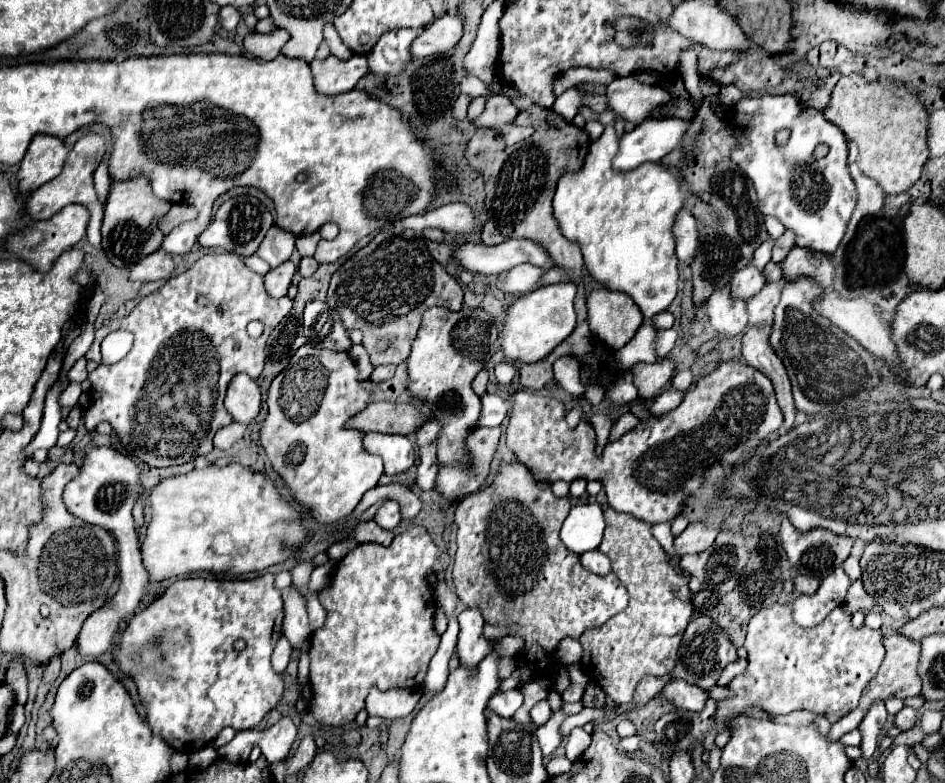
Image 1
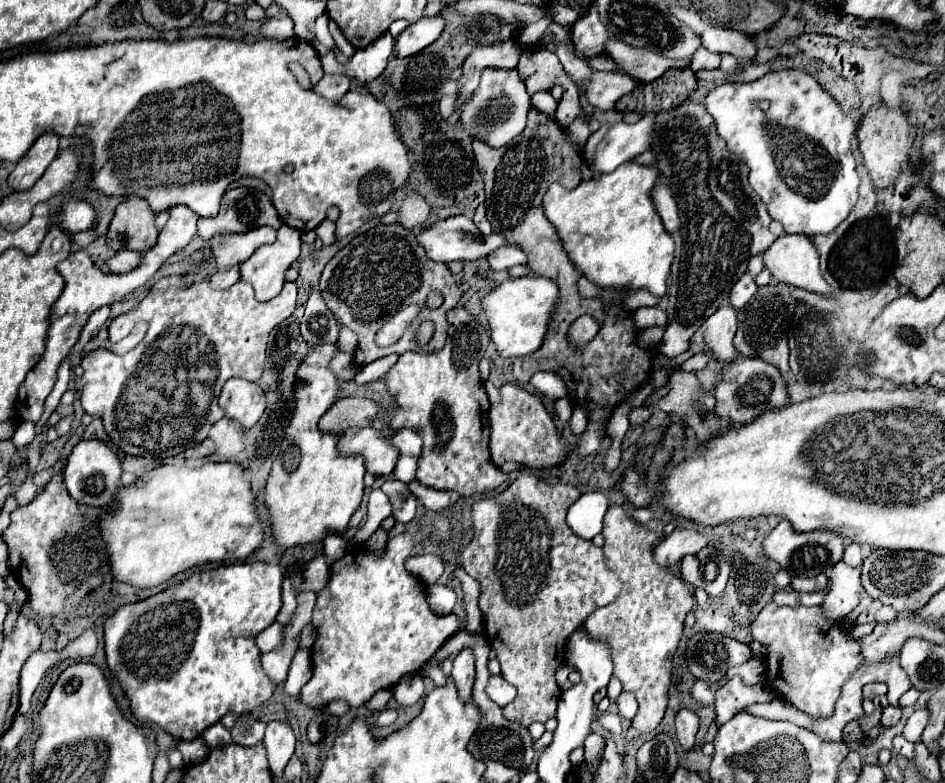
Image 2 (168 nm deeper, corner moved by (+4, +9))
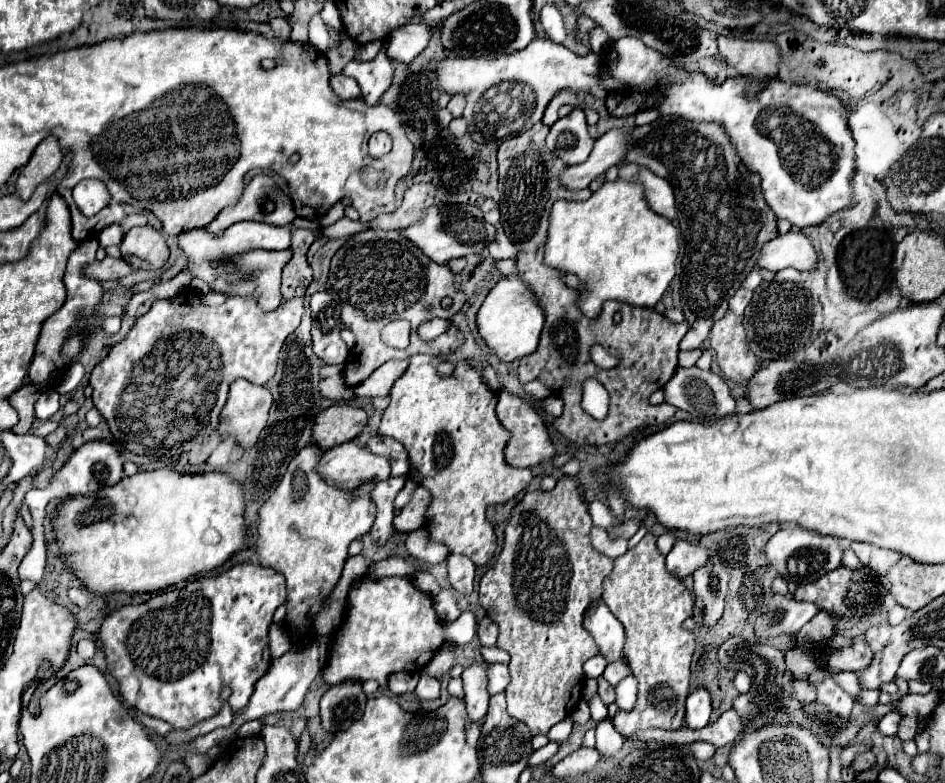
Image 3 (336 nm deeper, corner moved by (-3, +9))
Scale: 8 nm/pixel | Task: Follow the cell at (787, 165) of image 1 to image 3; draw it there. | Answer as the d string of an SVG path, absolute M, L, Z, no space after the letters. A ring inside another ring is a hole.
M635 36L615 40L601 56L601 66L607 66L617 84L629 84L643 92L649 88L663 88L661 100L657 100L657 110L661 114L677 114L685 116L687 120L709 120L723 124L743 164L761 176L765 202L777 218L789 220L797 228L807 228L819 226L831 214L849 208L853 200L851 180L855 174L855 140L847 124L847 110L837 96L813 86L789 84L779 78L771 78L765 88L757 92L757 96L749 96L749 80L745 76L727 78L723 84L719 84L707 80L705 74L687 74L677 70L669 58L659 56L657 50L645 46Z

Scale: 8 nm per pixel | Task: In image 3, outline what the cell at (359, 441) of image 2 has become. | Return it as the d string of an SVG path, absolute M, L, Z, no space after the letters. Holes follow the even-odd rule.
M349 440L323 454L319 472L329 484L351 490L369 480L387 480L391 464L385 456L377 456L367 446Z

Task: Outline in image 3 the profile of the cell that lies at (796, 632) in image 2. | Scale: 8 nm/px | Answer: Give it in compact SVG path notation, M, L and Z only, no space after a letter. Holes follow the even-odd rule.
M829 670L829 674L831 676L827 676L827 678L819 680L819 682L813 682L815 692L817 692L815 702L823 704L833 716L849 720L851 718L851 708L853 708L855 700L835 682L833 674L839 674L839 670Z

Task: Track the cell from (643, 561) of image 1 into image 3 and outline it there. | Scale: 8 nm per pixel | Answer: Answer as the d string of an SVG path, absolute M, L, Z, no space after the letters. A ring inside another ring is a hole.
M645 534L635 548L615 558L603 592L607 608L627 632L623 658L639 682L637 706L613 718L615 728L625 738L649 728L681 728L691 680L689 666L695 650L695 634L685 630L683 622L693 616L693 596L679 578L665 570L665 556L657 552L655 540L653 534Z

